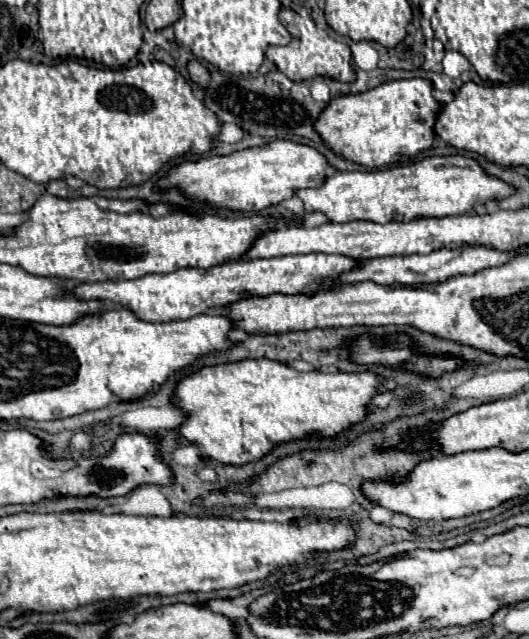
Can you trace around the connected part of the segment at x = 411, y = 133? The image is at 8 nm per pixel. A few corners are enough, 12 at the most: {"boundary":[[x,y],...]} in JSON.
{"boundary":[[428,79],[338,95],[316,131],[370,169],[428,151]]}

